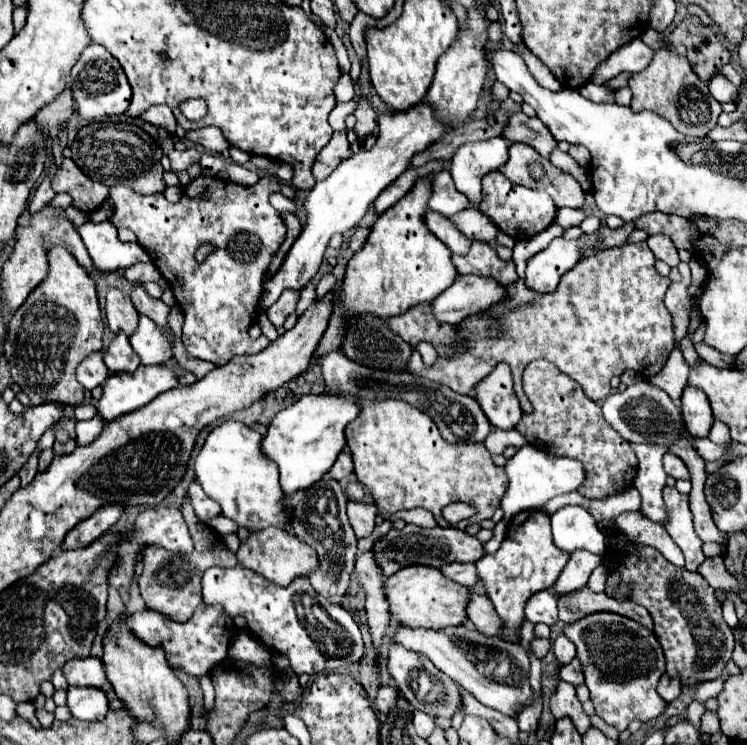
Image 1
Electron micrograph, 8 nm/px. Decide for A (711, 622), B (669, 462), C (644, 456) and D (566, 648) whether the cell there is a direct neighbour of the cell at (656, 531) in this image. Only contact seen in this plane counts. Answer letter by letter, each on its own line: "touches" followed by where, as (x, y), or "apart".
A: touches (660, 553)
B: apart
C: touches (648, 517)
D: apart

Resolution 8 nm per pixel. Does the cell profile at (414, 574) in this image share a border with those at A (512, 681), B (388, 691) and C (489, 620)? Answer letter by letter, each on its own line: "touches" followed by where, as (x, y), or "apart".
A: touches (428, 628)
B: apart
C: touches (466, 604)

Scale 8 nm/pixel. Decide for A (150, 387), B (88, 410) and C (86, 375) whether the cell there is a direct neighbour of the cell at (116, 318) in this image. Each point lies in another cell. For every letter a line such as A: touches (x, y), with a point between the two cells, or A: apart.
A: apart
B: apart
C: apart

